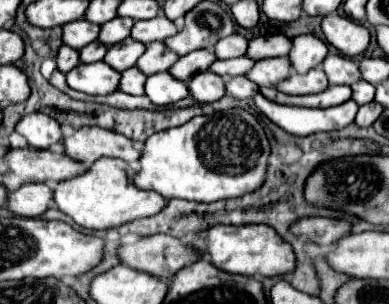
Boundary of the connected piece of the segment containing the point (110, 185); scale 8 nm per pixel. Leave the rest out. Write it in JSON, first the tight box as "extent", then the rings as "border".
{"extent":[54,158,166,230],"border":[[[102,158],[94,162],[86,174],[60,182],[54,188],[54,204],[58,210],[68,214],[78,226],[88,230],[108,230],[136,218],[156,216],[164,210],[166,198],[156,192],[144,192],[132,182],[132,166],[118,158]]]}

